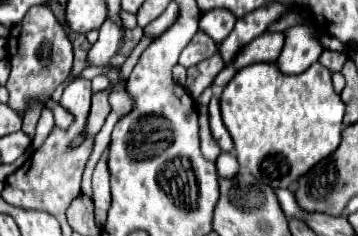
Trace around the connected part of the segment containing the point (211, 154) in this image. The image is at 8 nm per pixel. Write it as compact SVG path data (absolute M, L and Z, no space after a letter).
M198 106L198 114L200 114L200 140L202 140L202 154L206 160L212 160L216 162L216 158L220 156L220 148L216 146L216 142L212 140L210 136L210 130L208 130L208 114L206 114L206 106Z

